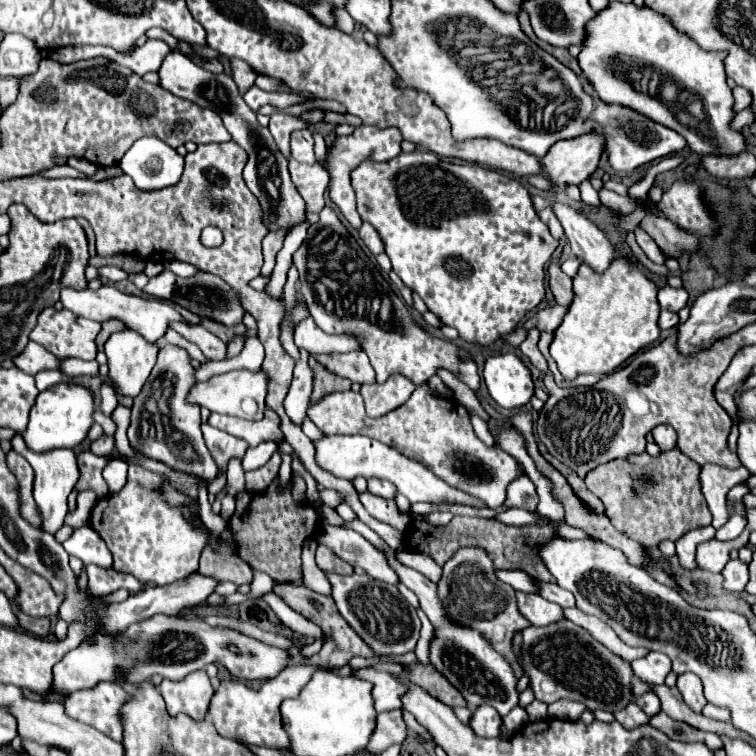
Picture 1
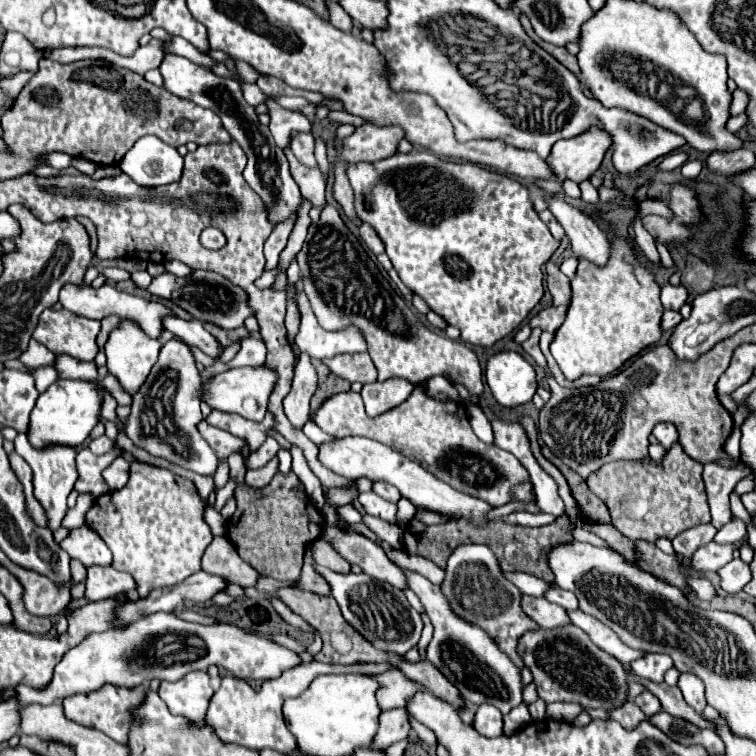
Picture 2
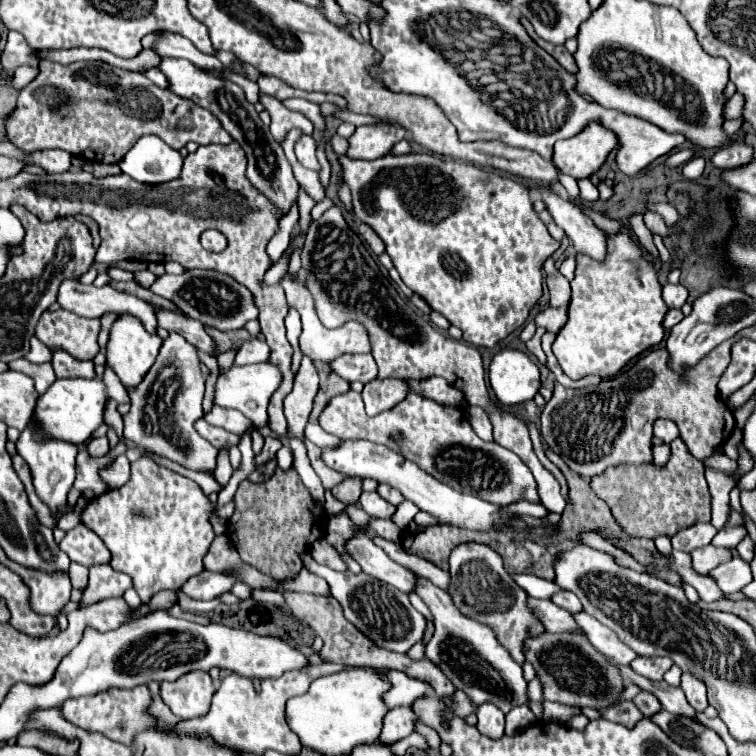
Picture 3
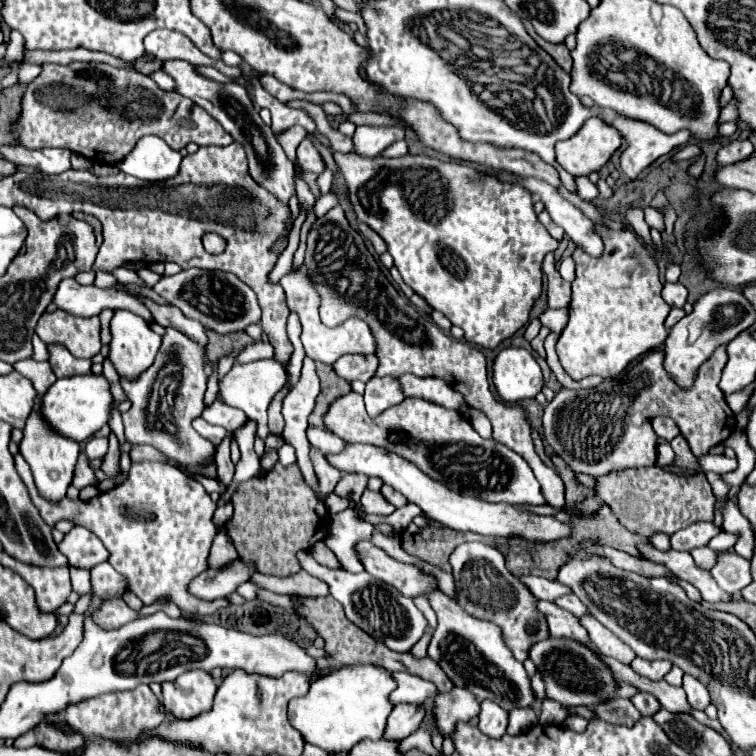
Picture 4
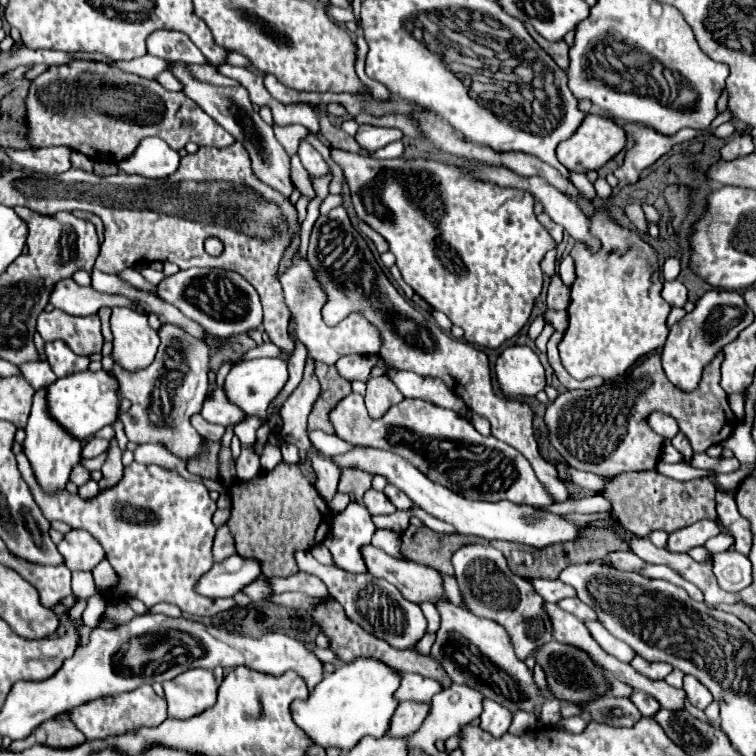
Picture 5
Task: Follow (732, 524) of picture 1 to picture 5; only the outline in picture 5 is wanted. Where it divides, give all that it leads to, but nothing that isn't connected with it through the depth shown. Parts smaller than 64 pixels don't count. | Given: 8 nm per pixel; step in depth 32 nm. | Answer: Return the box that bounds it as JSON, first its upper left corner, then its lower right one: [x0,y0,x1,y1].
[704,534,734,554]

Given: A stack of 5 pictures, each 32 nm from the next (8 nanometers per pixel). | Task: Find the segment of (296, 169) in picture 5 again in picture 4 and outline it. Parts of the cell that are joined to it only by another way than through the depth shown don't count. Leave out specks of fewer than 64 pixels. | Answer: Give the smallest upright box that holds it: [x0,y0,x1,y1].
[294,172,316,214]

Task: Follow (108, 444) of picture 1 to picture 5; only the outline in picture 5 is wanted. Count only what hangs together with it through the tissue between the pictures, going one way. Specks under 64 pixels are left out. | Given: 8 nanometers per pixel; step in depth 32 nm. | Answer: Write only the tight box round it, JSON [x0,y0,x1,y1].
[82,438,108,458]

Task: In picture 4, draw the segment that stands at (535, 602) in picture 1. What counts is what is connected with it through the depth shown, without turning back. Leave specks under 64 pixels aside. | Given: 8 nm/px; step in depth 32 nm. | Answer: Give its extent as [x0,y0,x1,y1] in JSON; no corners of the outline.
[536,600,592,646]

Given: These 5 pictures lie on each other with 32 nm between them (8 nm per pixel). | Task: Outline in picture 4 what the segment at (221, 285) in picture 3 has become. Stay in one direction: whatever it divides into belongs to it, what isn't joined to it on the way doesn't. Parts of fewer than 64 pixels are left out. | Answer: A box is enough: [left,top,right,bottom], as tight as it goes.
[152,268,260,334]

